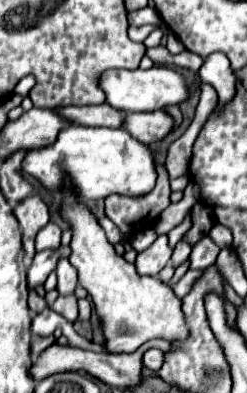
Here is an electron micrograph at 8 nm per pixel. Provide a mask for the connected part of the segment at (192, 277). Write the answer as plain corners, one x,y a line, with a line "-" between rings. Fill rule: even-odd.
203,269
189,270
180,281
174,286
173,290
177,297
183,298
193,286
193,283
203,275

